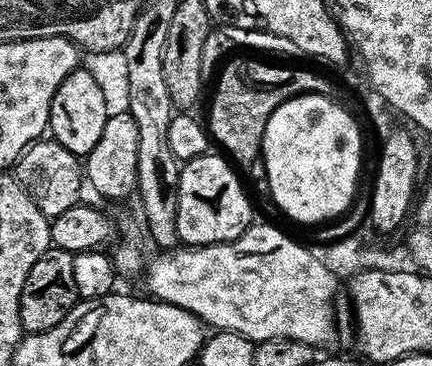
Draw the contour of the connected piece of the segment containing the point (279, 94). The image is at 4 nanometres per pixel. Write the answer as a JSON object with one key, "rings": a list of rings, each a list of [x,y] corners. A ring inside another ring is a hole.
{"rings":[[[225,69],[216,79],[216,88],[212,91],[212,104],[208,107],[208,119],[206,127],[211,138],[220,142],[219,150],[233,164],[241,168],[248,167],[252,162],[259,160],[264,145],[266,133],[266,121],[278,109],[278,105],[284,102],[286,92],[283,86],[266,87],[249,83],[243,79],[237,71]],[[241,163],[241,164],[240,164]]]}

